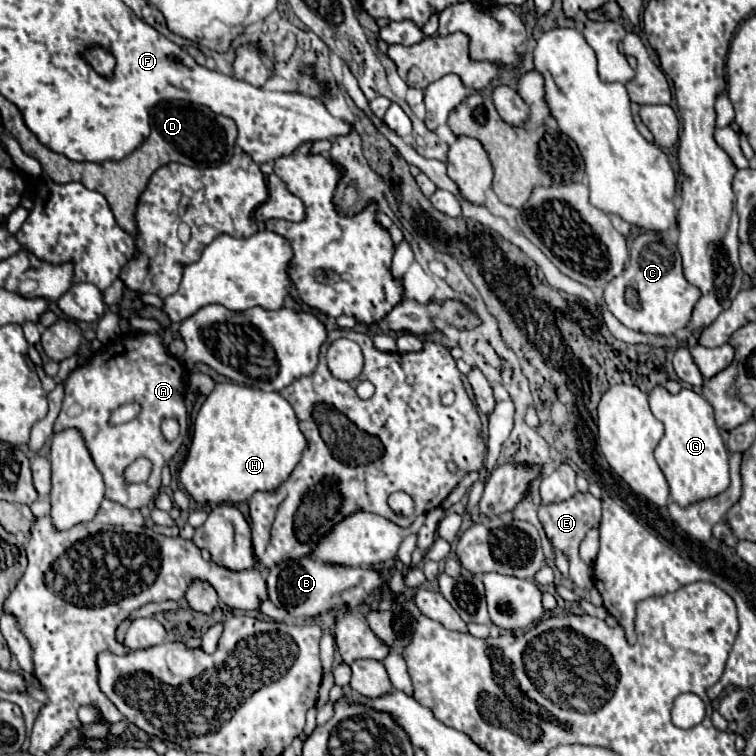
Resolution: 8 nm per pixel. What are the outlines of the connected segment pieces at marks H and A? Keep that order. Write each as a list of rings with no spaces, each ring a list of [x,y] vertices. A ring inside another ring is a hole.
[[[216,384],[204,400],[196,422],[188,456],[180,468],[180,482],[200,504],[240,504],[254,492],[276,492],[298,466],[306,438],[298,428],[292,406],[278,392],[260,392],[240,384]]]
[[[154,332],[124,336],[90,356],[84,366],[70,372],[64,382],[64,402],[54,432],[76,428],[82,434],[96,468],[104,476],[108,500],[118,502],[124,508],[142,508],[160,492],[160,472],[188,436],[189,414],[184,403],[186,374],[186,366],[168,354],[162,336]],[[126,402],[138,402],[142,406],[140,414],[136,420],[112,426],[108,414]],[[164,418],[174,418],[180,424],[180,436],[172,442],[162,436],[160,426]],[[136,458],[148,458],[152,462],[152,472],[146,482],[128,484],[124,480],[124,470]]]

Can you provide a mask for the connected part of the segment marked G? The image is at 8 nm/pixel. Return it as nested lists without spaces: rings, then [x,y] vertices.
[[[656,386],[650,392],[650,410],[666,428],[654,456],[668,480],[672,500],[684,508],[722,494],[730,484],[728,448],[714,422],[712,406],[700,394],[688,388],[682,388],[676,396],[672,396],[662,386]]]

